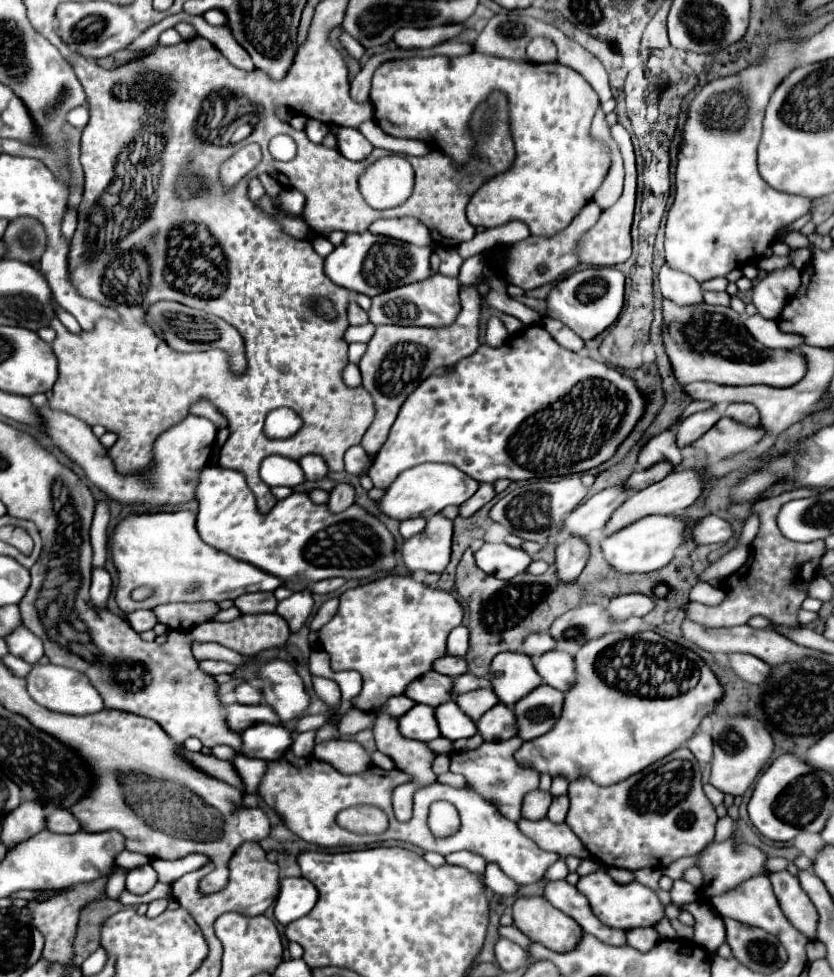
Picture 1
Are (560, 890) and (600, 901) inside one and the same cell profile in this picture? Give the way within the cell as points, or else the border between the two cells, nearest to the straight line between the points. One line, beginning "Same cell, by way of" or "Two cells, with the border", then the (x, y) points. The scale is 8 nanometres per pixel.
Two cells, with the border (575, 886), (579, 893), (582, 893), (588, 899), (592, 912), (601, 923), (604, 923), (607, 927), (626, 932)

